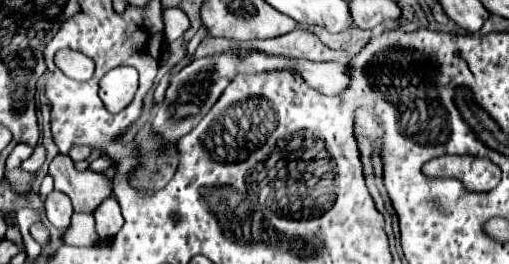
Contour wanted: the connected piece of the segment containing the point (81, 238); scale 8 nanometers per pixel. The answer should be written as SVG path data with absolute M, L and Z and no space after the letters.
M73 214L71 230L65 236L65 242L71 246L90 246L97 242L97 230L93 214Z

